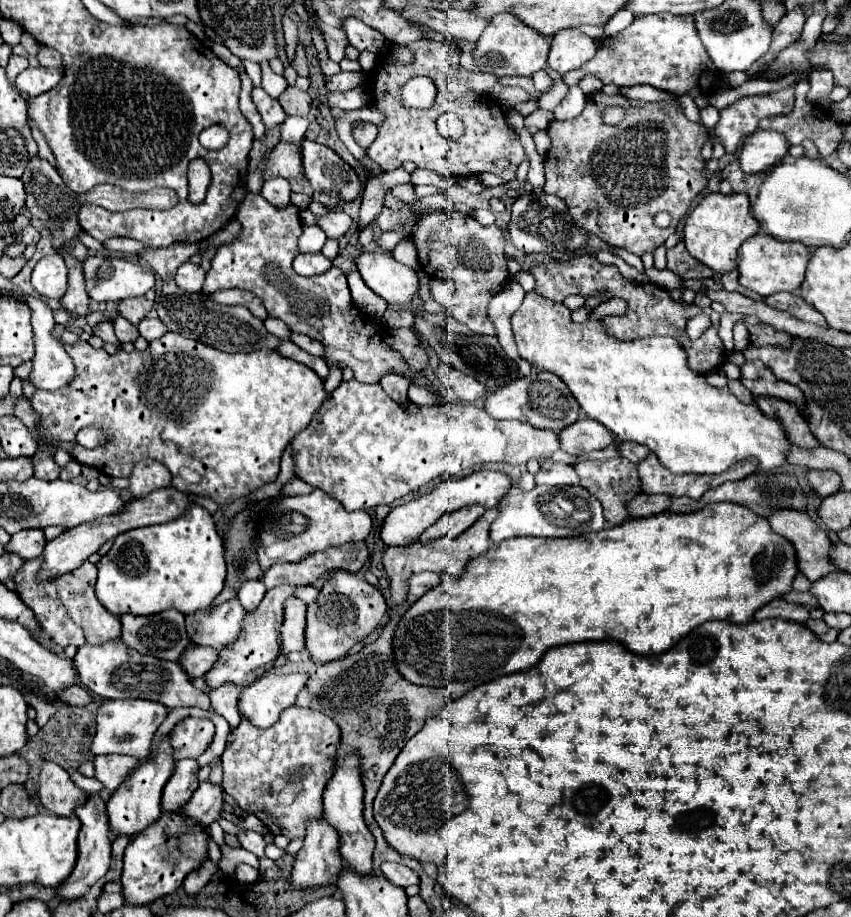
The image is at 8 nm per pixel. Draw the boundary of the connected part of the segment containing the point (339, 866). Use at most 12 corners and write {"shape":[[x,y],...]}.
{"shape":[[323,818],[307,824],[289,876],[291,890],[335,884],[339,834]]}

